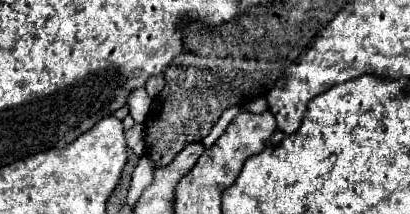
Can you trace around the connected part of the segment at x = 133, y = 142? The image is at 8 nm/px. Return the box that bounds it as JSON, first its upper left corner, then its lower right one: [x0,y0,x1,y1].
[125,124,145,156]

